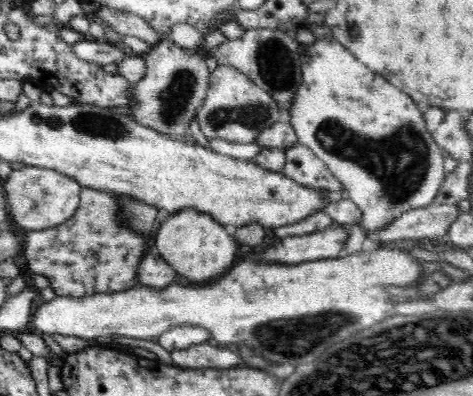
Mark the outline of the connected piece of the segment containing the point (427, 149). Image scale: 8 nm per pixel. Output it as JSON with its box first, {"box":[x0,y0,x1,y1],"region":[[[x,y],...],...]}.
{"box":[285,39,447,230],"region":[[[318,39],[302,47],[300,56],[303,82],[295,96],[288,117],[285,118],[296,131],[299,143],[320,157],[332,174],[338,178],[352,199],[362,211],[359,224],[364,230],[382,230],[406,212],[425,208],[434,204],[447,172],[444,170],[443,150],[434,141],[427,129],[423,108],[412,96],[376,76],[372,68],[364,68],[356,60],[348,44],[340,44],[334,39]]]}

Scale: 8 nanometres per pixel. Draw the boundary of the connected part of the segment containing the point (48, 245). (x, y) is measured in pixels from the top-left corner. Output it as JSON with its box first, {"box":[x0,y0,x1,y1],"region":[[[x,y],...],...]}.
{"box":[22,188,149,297],"region":[[[82,188],[78,206],[76,213],[63,224],[36,232],[27,231],[22,250],[28,262],[26,274],[42,274],[49,278],[49,286],[55,290],[56,296],[83,297],[96,293],[118,292],[136,286],[134,278],[138,272],[139,262],[148,250],[146,240],[149,237],[122,225],[120,205],[117,204],[114,195],[106,190]]]}

